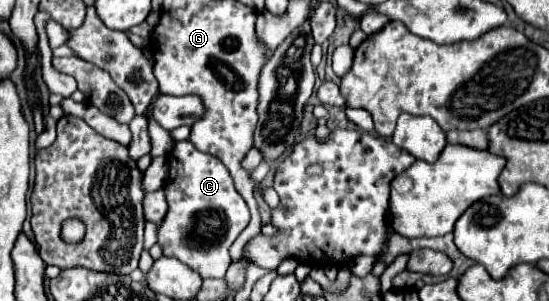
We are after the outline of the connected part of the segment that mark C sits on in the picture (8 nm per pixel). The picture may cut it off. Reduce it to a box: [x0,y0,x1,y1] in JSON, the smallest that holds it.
[158,142,250,278]

